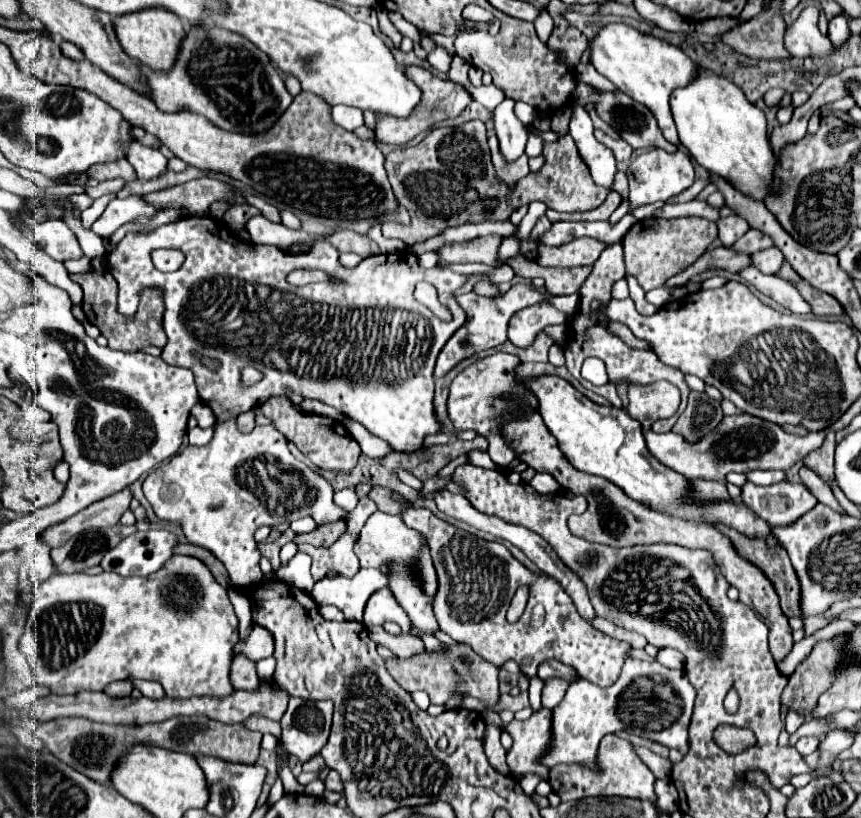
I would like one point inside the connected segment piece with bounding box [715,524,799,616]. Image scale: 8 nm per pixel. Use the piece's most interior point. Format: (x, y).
(773, 562)

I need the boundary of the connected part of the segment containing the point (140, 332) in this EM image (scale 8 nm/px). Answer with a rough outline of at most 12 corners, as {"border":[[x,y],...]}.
{"border":[[111,272],[69,274],[85,294],[83,312],[109,348],[163,348],[157,290],[147,290],[135,316],[117,304]]}

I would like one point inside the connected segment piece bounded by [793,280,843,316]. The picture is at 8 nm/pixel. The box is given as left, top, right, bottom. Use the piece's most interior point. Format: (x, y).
(821, 304)

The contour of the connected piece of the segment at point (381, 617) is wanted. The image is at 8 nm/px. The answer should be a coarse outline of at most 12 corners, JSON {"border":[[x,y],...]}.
{"border":[[389,588],[369,598],[363,616],[365,626],[397,622],[411,632],[403,612]]}

